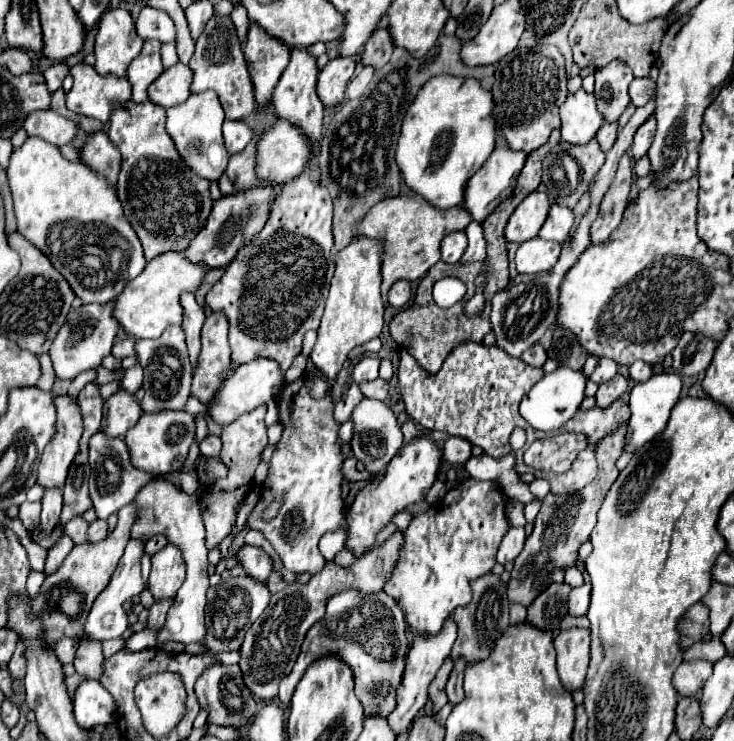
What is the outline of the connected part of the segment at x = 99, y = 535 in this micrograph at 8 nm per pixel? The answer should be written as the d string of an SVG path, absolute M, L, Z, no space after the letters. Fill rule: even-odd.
M95 520L89 526L89 540L91 542L101 542L107 534L109 534L109 530L107 530L107 522L105 520Z

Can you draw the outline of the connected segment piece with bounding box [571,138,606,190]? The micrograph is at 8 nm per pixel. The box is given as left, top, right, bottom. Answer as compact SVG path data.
M595 138L583 146L571 146L573 158L580 166L579 183L585 190L605 162L605 153L599 149L599 142L595 142Z

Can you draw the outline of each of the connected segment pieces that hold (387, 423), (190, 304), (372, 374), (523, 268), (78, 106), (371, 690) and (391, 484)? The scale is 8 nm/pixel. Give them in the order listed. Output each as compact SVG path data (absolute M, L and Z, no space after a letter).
M365 398L355 410L353 410L353 422L355 422L355 430L353 430L353 440L351 440L351 446L353 446L353 454L359 458L359 462L365 464L365 468L375 474L381 466L379 466L379 460L383 458L393 458L399 448L403 446L403 432L401 432L401 426L395 418L395 412L391 410L389 404L385 402L379 402L379 400L369 400Z
M183 294L181 302L183 302L183 332L187 336L189 362L191 362L193 370L195 370L197 368L197 360L199 360L199 348L201 348L199 332L201 332L201 326L205 322L205 312L197 304L193 294Z
M363 356L355 368L353 368L353 382L361 384L361 382L371 382L379 376L379 358L371 358L371 356Z
M531 238L531 240L523 242L517 250L517 256L515 256L517 270L521 274L523 272L539 274L539 272L551 270L551 266L559 258L559 250L561 250L561 244L557 244L557 242L545 242L541 238Z
M77 64L71 68L75 78L73 88L67 94L67 108L81 116L91 116L107 124L115 106L123 106L131 100L131 84L127 78L99 76L95 68Z
M381 590L371 596L341 592L329 598L325 616L311 626L291 674L279 684L279 700L283 706L289 706L293 690L307 666L329 652L337 652L355 670L355 694L363 702L367 716L377 708L381 714L389 714L397 706L397 688L401 686L405 672L407 636L405 616L391 596Z
M421 436L405 444L401 452L389 462L383 480L377 484L367 484L351 504L349 520L347 520L347 548L351 548L355 556L361 556L363 552L371 550L375 542L375 534L383 526L387 526L399 510L427 496L429 488L437 480L441 466L443 466L443 450L435 444L433 438Z

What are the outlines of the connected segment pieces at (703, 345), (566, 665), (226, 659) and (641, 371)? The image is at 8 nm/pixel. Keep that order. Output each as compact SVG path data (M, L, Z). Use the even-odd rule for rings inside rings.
M685 332L671 352L673 356L673 370L683 376L695 376L703 370L707 370L713 352L715 352L715 342L711 338L705 338L703 334L693 334Z
M587 628L561 630L555 638L557 670L565 688L581 688L591 662L591 634Z
M204 648L203 650L204 653L215 656L219 661L219 664L239 664L239 660L241 660L241 650L231 652L212 652L207 648Z
M633 362L629 366L629 378L635 380L635 382L645 382L651 376L653 376L653 368L649 364L645 364L645 362Z

